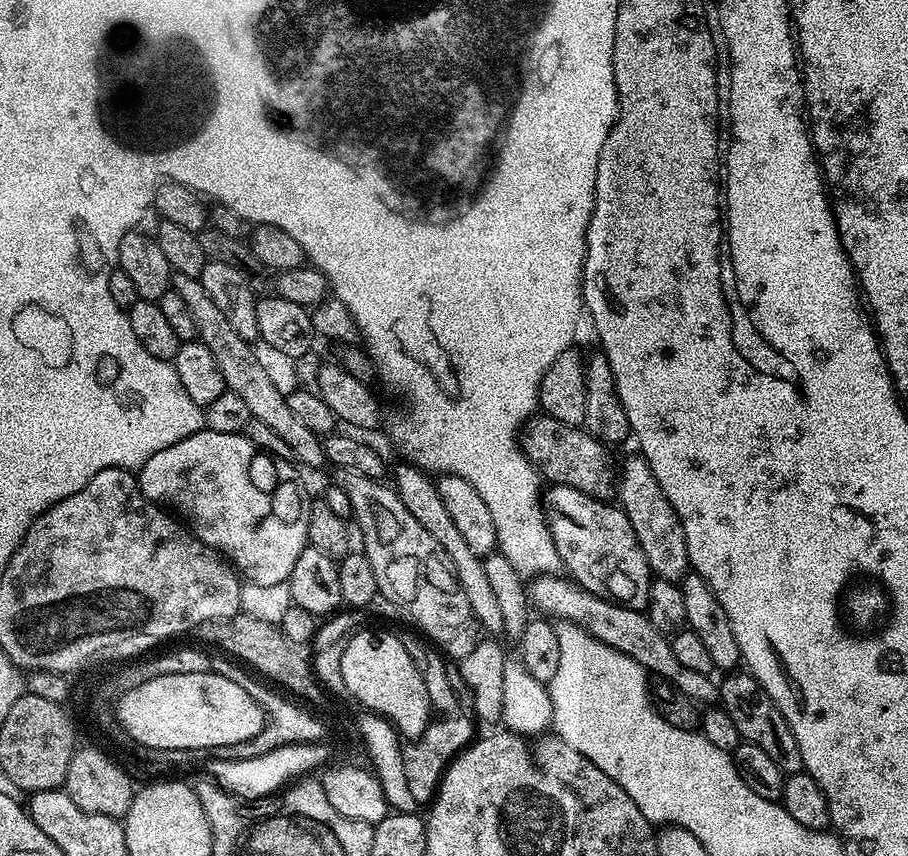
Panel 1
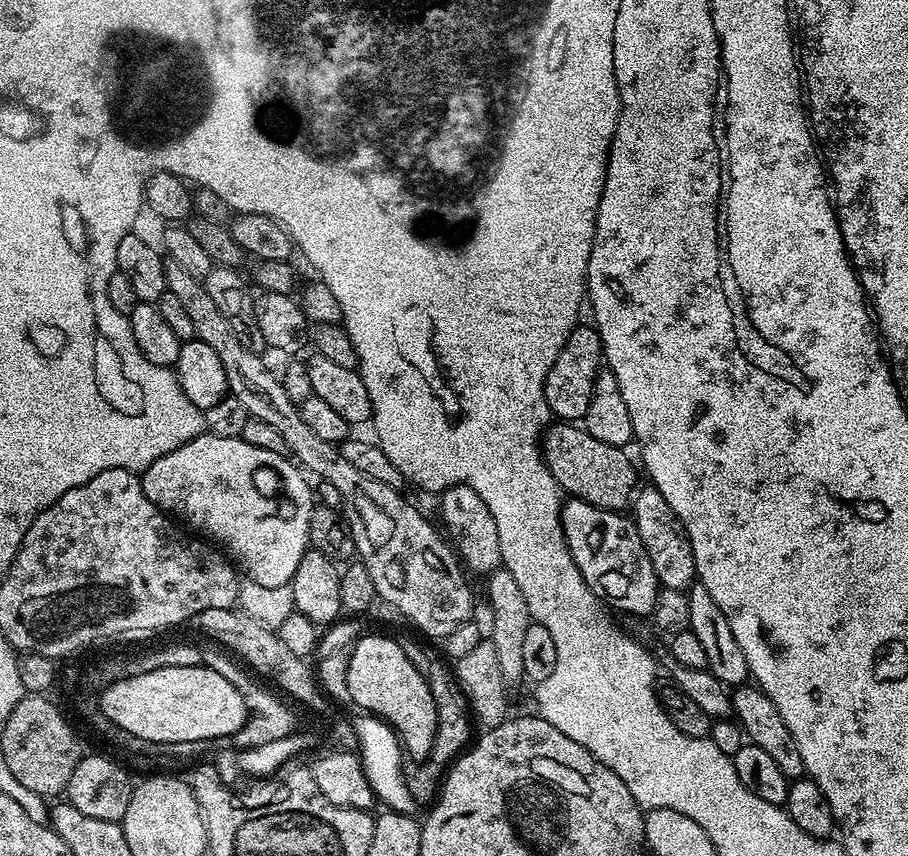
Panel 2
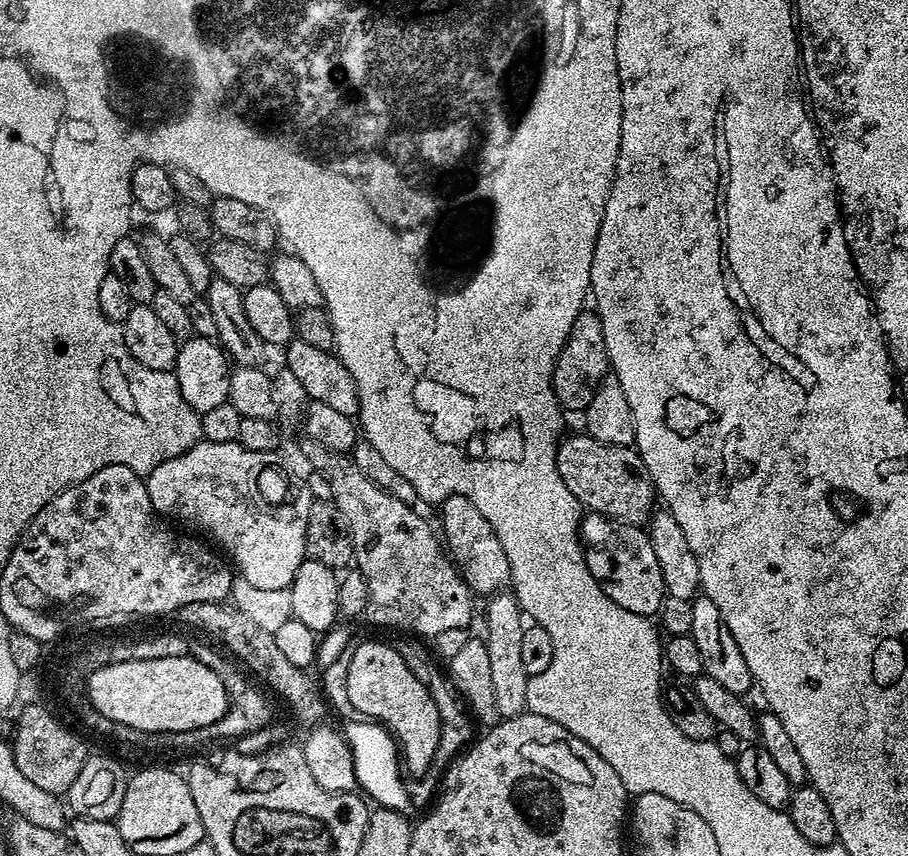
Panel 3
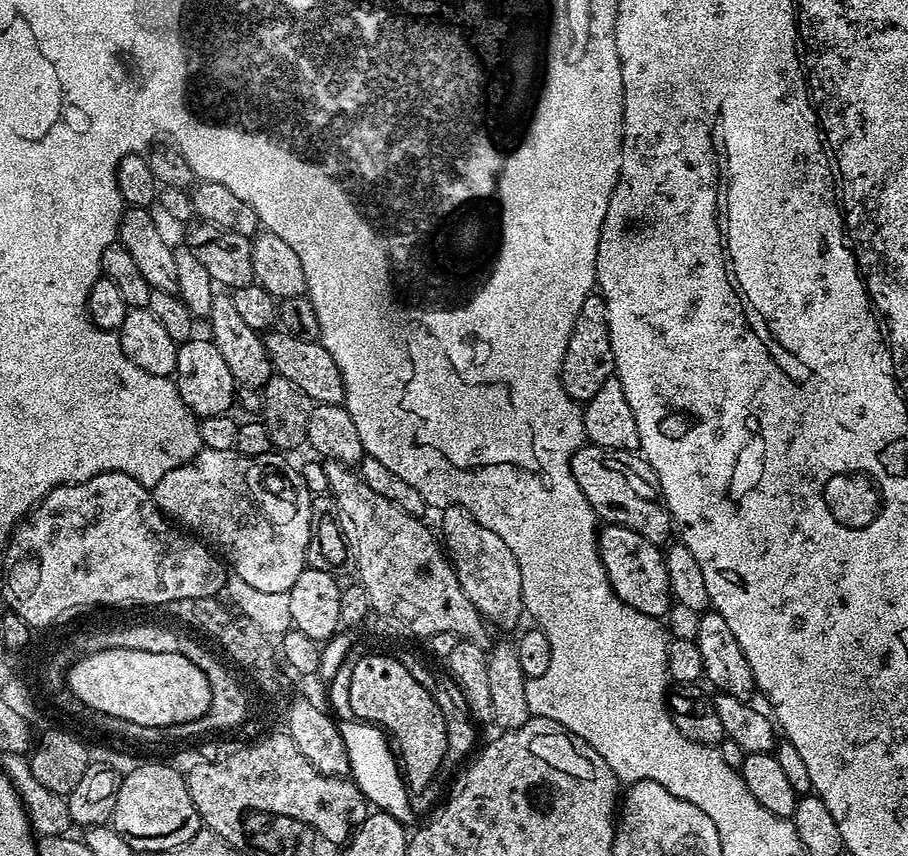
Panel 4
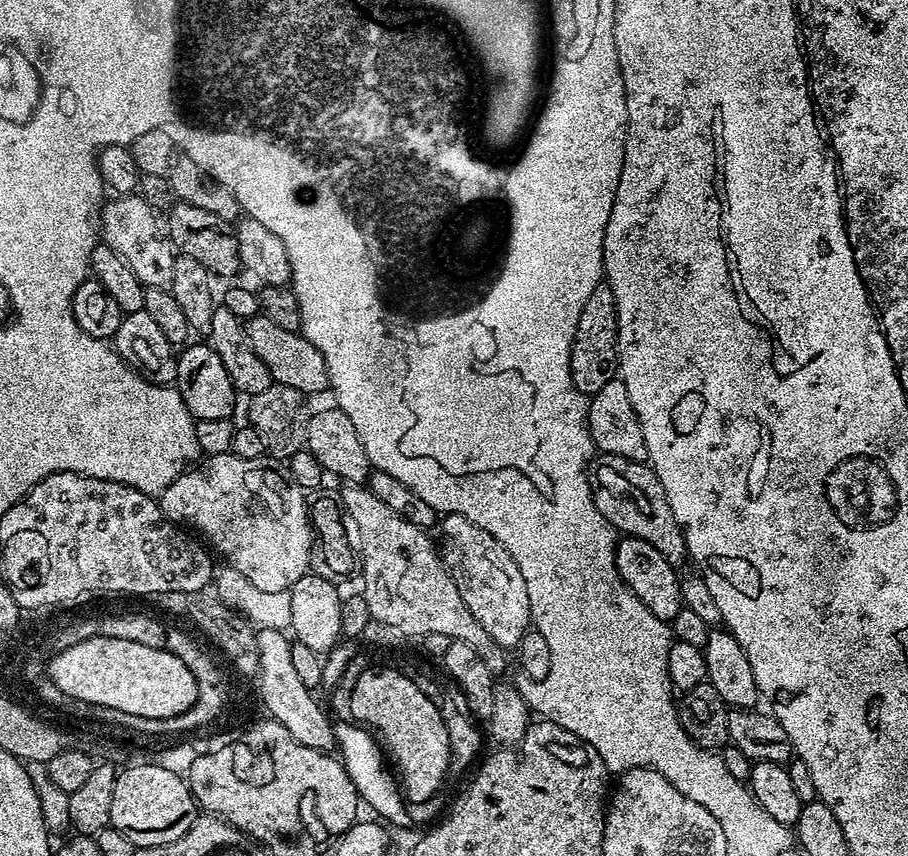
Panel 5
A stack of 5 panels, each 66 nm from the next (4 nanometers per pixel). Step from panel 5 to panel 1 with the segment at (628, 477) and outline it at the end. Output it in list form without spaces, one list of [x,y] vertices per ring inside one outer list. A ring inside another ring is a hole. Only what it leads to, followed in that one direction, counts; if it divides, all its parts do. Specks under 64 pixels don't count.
[[[543,414],[533,415],[520,429],[520,448],[526,458],[549,485],[574,486],[582,494],[608,500],[618,483],[618,464],[612,461],[609,449],[595,440],[583,427],[558,422]]]

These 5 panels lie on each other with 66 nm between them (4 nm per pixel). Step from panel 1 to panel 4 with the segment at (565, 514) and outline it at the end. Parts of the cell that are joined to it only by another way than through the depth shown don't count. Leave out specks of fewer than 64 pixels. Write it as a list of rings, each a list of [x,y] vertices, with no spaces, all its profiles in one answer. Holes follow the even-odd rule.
[[[604,524],[599,529],[598,539],[602,566],[614,594],[618,594],[618,598],[622,598],[626,606],[634,606],[634,610],[642,614],[657,618],[667,617],[668,609],[674,601],[670,578],[666,578],[665,553],[657,545],[642,538],[640,532],[624,528],[620,524]]]

